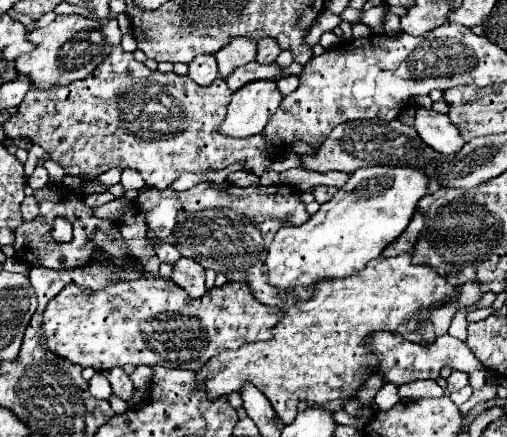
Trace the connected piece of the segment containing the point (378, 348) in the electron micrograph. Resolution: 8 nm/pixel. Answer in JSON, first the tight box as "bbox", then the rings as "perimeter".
{"bbox":[368,332,486,388],"perimeter":[[[376,332],[368,338],[368,348],[372,348],[372,352],[376,352],[376,356],[380,358],[378,372],[384,376],[386,382],[392,382],[396,386],[408,384],[414,380],[436,380],[442,366],[450,366],[454,370],[466,372],[470,376],[472,388],[482,388],[486,382],[486,368],[478,362],[464,342],[450,336],[450,334],[436,338],[434,344],[424,348],[420,344],[412,344],[412,342],[404,340],[404,336],[400,336],[396,332]]]}

